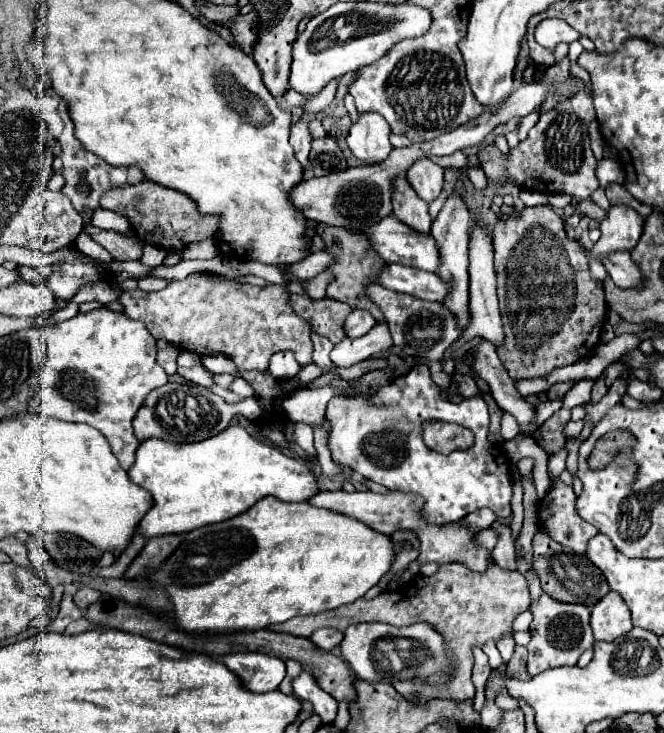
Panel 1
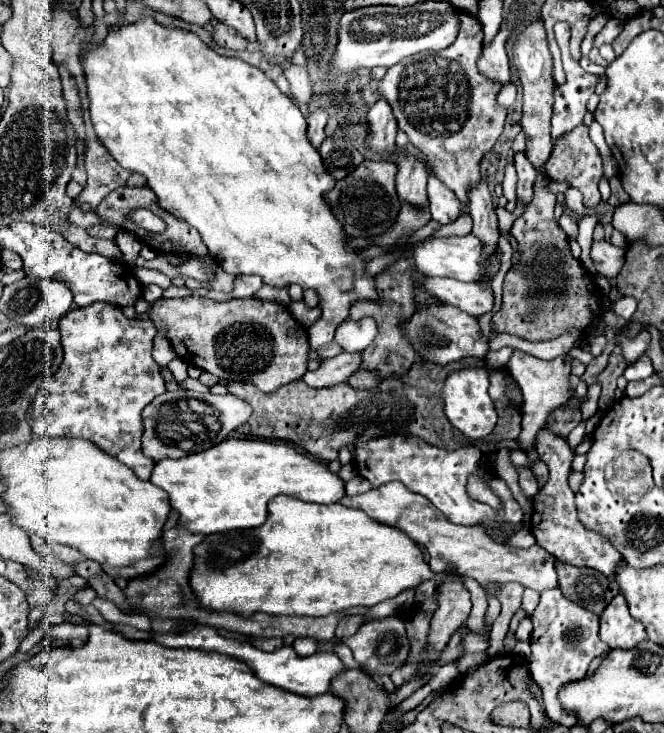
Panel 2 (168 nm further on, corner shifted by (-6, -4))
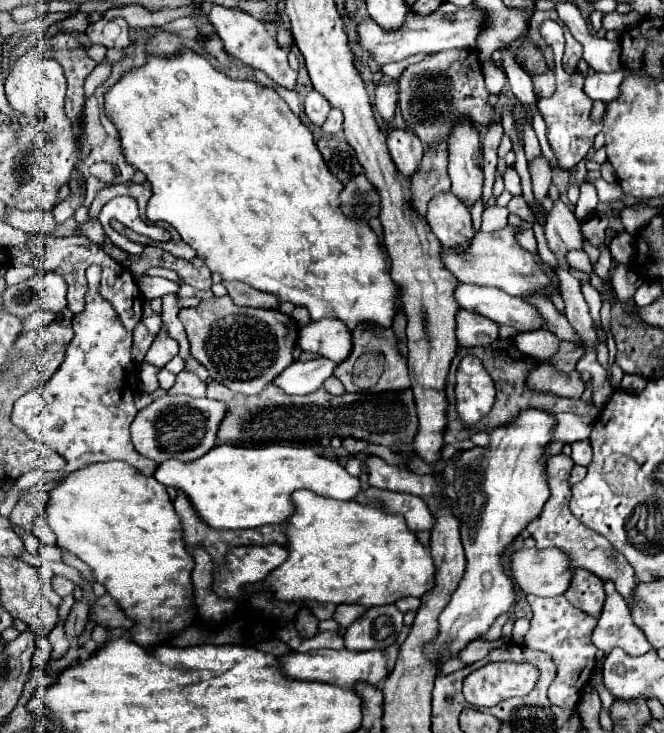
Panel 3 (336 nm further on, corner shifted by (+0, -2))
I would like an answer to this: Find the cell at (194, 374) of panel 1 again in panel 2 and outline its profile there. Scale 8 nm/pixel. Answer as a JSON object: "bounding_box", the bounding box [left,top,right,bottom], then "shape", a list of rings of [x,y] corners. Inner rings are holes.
{"bounding_box":[168,357,188,381],"shape":[[[180,357],[172,359],[172,361],[168,363],[168,369],[172,371],[172,375],[174,375],[174,379],[176,379],[176,381],[180,381],[180,379],[186,379],[186,377],[188,377],[188,373],[186,373],[188,365],[186,365]]]}

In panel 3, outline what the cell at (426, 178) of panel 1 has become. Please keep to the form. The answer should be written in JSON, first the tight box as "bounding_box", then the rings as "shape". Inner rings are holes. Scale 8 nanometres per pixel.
{"bounding_box":[426,191,474,247],"shape":[[[440,191],[430,199],[426,221],[446,247],[466,247],[474,235],[470,211],[450,191]]]}

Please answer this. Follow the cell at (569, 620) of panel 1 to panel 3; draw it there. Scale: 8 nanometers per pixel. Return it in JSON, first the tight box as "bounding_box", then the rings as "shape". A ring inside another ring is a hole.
{"bounding_box":[524,595,598,709],"shape":[[[528,595],[526,599],[532,607],[534,617],[532,617],[530,631],[524,637],[524,645],[528,649],[536,649],[536,651],[550,655],[556,665],[556,677],[548,687],[550,703],[560,709],[574,709],[594,671],[594,661],[596,661],[598,649],[590,641],[590,635],[592,635],[598,619],[590,617],[588,613],[570,605],[570,601],[564,595],[556,595],[556,597]]]}

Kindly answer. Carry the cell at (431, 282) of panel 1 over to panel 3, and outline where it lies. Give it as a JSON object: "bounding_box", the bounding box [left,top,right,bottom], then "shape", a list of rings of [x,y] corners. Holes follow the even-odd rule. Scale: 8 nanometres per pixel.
{"bounding_box":[454,283,544,333],"shape":[[[458,283],[454,289],[454,299],[462,309],[480,313],[494,323],[510,325],[518,333],[544,327],[544,319],[530,303],[520,297],[510,297],[508,293],[502,293],[502,289]]]}

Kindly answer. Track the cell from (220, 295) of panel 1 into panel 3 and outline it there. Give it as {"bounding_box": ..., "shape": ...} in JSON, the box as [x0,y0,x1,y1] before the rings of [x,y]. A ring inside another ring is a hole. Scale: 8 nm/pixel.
{"bounding_box":[178,295,298,395],"shape":[[[228,295],[226,297],[210,297],[202,301],[198,307],[184,307],[178,313],[186,329],[186,337],[190,341],[190,353],[196,361],[200,361],[208,371],[210,377],[236,393],[244,395],[258,395],[268,383],[272,383],[288,365],[294,363],[292,349],[298,341],[298,323],[278,311],[278,309],[254,309],[254,307],[238,307]]]}

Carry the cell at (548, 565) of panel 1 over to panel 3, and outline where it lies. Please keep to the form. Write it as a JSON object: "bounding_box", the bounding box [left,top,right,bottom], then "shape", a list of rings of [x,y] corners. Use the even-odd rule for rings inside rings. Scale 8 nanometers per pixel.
{"bounding_box":[566,569,604,617],"shape":[[[572,569],[572,581],[566,589],[566,599],[592,617],[600,617],[604,605],[604,583],[586,569]]]}

